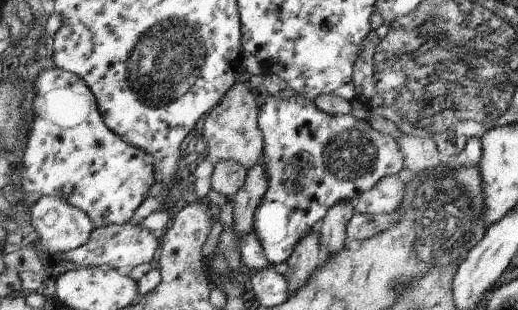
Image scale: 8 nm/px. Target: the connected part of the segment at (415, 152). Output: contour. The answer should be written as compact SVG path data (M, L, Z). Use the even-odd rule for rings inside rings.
M403 135L399 140L397 139L397 142L405 157L406 167L415 174L442 165L439 148L431 138Z

